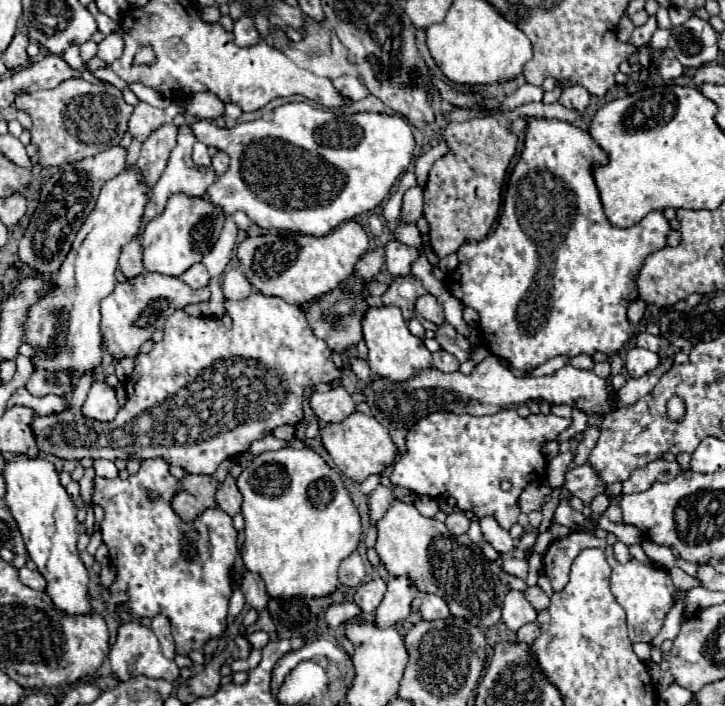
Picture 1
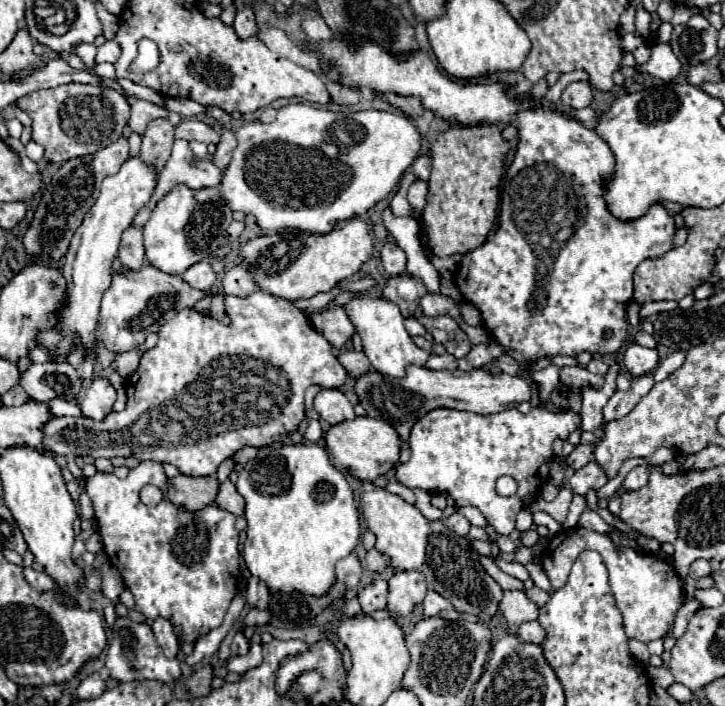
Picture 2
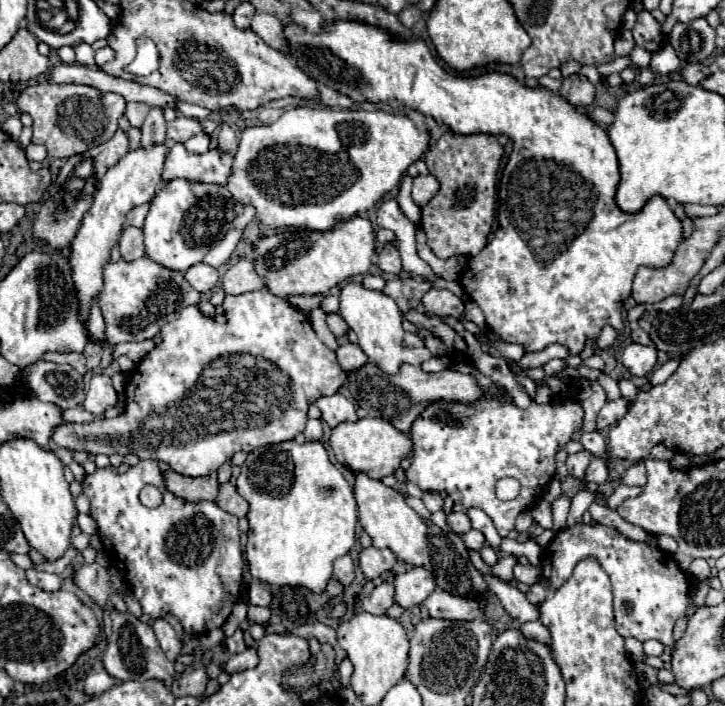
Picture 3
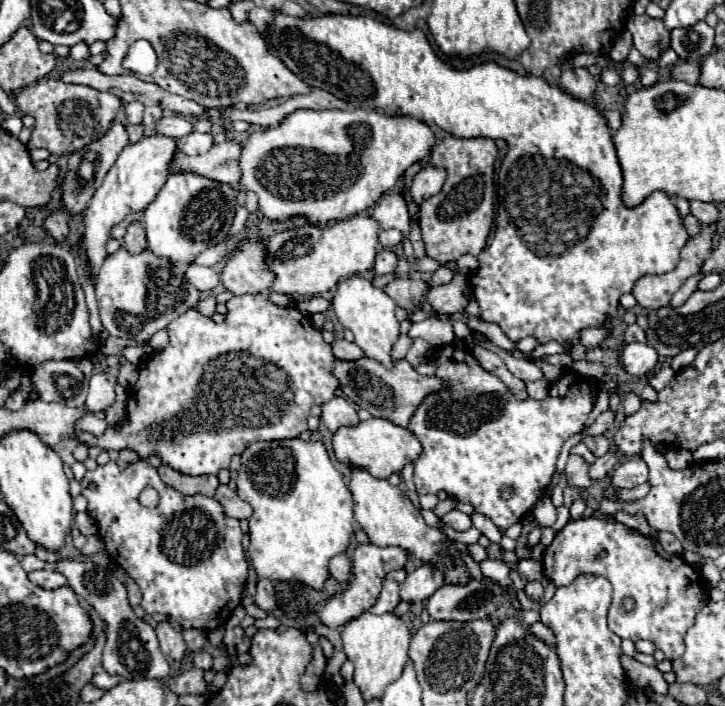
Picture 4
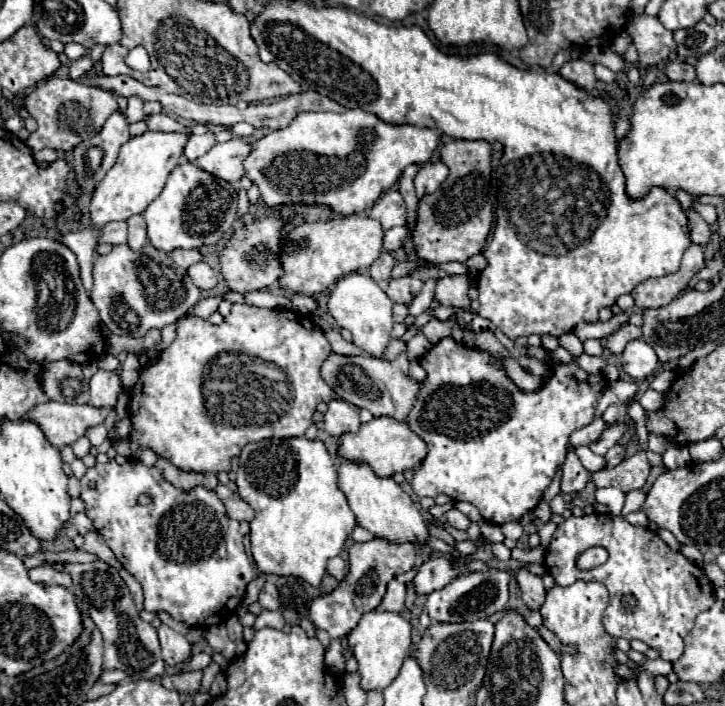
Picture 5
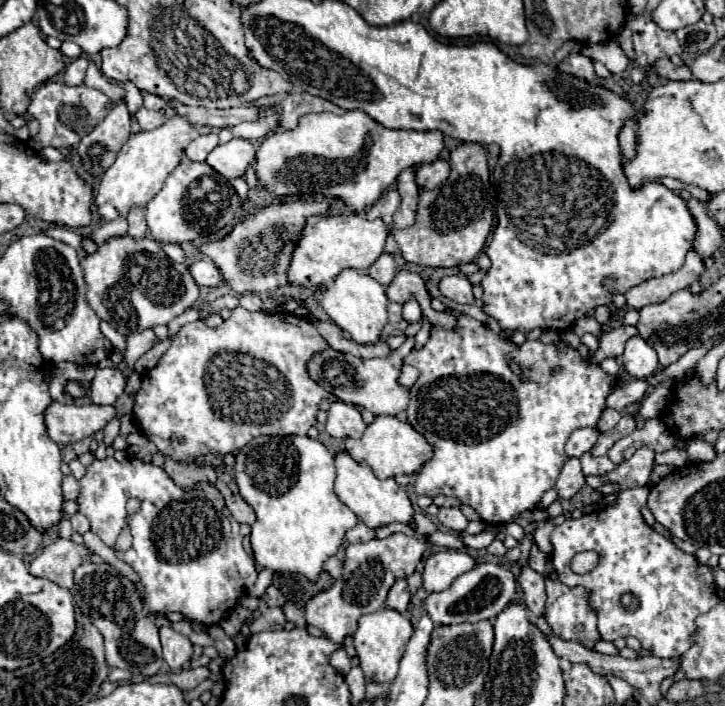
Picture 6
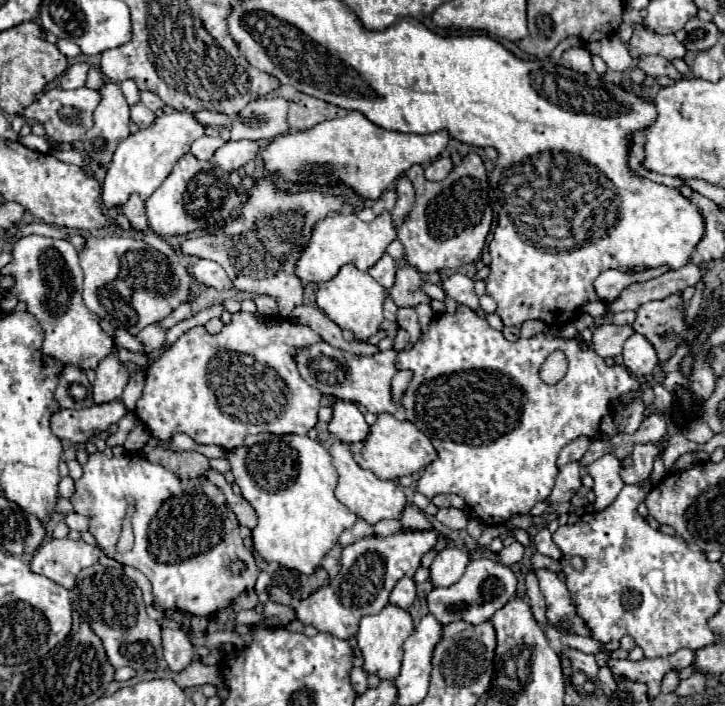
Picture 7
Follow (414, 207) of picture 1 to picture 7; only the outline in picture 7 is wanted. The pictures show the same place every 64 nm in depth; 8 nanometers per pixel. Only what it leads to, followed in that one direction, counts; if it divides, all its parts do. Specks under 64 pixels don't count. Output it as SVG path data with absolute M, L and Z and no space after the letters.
M438 158L436 162L432 162L432 164L428 164L424 168L424 176L430 182L440 182L440 180L444 180L448 176L448 172L452 170L452 166L454 164L452 164L450 158Z

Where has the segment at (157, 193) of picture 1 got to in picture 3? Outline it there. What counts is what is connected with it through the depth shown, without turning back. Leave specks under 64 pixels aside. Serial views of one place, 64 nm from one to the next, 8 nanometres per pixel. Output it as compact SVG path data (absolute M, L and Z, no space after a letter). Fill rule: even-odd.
M176 142L166 156L162 182L184 178L188 182L226 184L230 170L232 170L232 156L220 156L218 150L208 150L206 154L198 156L188 152L184 144ZM142 204L142 206L134 208L134 210L128 214L128 224L142 228L142 226L144 226L144 220L146 220L146 214L148 214L148 206L150 206L150 204Z

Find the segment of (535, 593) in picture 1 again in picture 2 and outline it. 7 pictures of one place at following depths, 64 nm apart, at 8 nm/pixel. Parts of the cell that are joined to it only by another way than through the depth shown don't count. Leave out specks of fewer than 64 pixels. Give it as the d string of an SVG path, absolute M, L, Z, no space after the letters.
M534 586L534 588L526 590L526 596L528 596L536 606L544 606L544 604L550 600L550 594L548 594L548 592L544 592L544 590L540 590L538 586Z

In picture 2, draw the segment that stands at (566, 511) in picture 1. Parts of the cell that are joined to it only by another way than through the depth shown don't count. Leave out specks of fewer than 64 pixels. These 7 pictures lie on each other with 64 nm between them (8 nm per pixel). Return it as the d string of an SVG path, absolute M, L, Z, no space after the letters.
M586 511L582 512L582 516L580 516L580 520L578 520L578 524L582 526L582 528L586 528L586 530L594 530L594 532L599 533L615 533L616 530L612 526L608 526L596 512Z

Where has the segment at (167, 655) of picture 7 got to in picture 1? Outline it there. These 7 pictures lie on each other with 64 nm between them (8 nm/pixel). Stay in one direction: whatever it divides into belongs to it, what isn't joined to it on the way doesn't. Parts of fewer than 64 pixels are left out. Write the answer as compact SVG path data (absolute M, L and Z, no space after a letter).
M158 614L152 618L152 624L150 624L152 632L156 634L160 646L162 646L162 652L166 658L174 658L174 638L172 638L172 632L170 632L170 622L166 616Z

